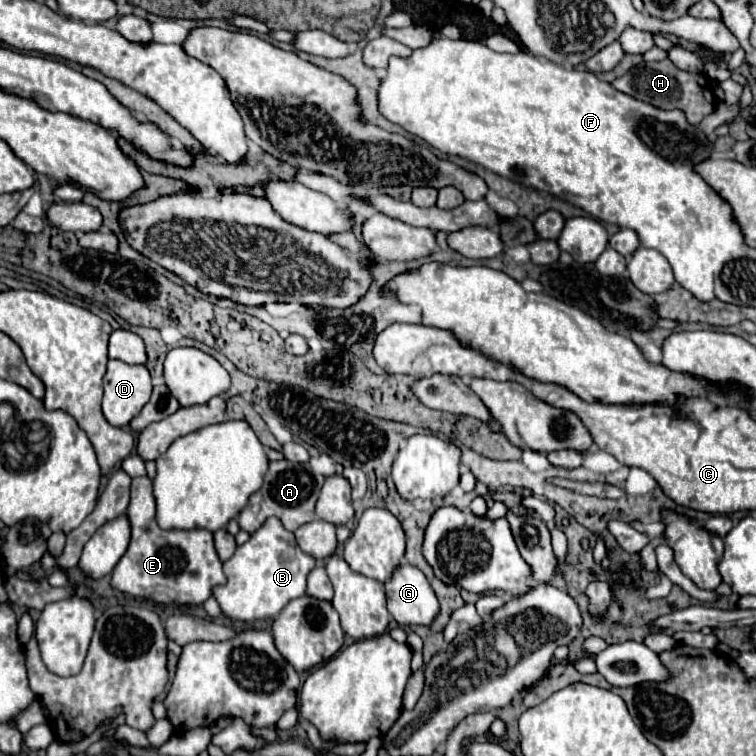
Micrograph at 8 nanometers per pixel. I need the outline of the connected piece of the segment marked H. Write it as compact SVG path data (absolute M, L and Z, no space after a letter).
M668 58L660 60L660 62L642 62L638 66L634 66L632 70L628 70L624 76L616 78L612 82L612 86L624 94L630 94L638 100L654 104L656 108L662 108L662 110L680 108L686 112L686 118L694 126L698 126L702 122L702 118L708 116L710 112L714 112L714 108L716 108L716 100L714 100L708 78L704 74L684 72L684 70L676 68Z

